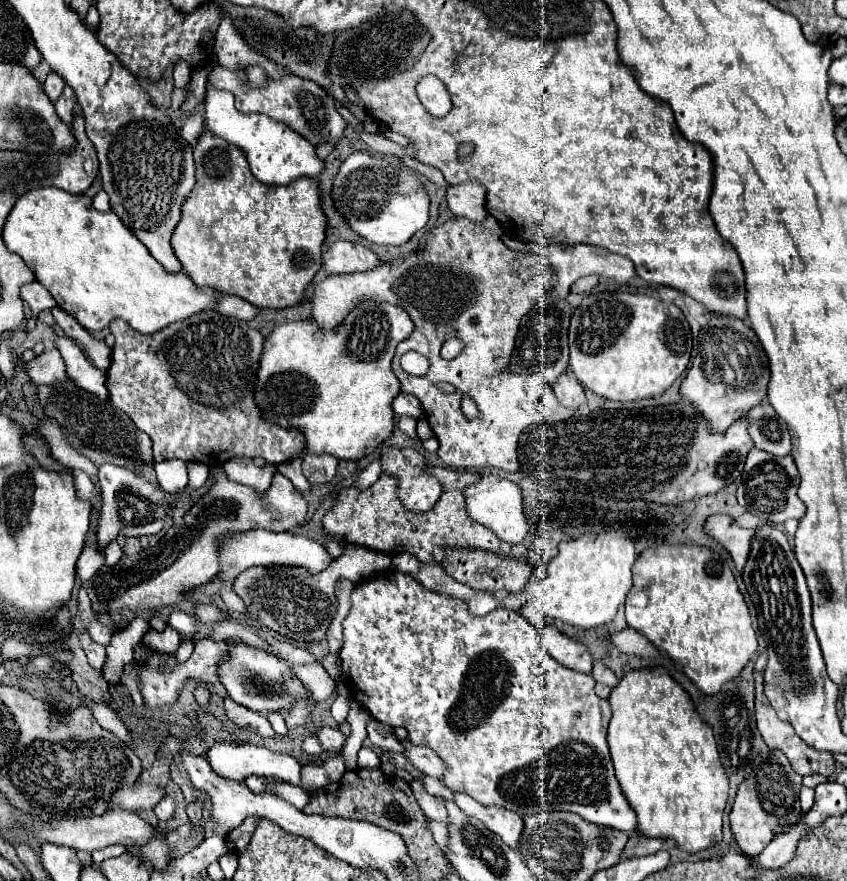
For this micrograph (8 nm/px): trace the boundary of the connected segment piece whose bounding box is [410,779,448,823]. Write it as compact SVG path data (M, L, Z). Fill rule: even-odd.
M414 779L410 785L412 785L412 792L423 812L426 813L428 817L432 817L432 819L440 819L440 821L448 823L448 813L446 813L444 803L442 803L440 799L436 799L434 795L426 793L426 791L422 789L422 781L420 781L420 779ZM438 805L442 807L442 811L438 811L438 809L440 809Z

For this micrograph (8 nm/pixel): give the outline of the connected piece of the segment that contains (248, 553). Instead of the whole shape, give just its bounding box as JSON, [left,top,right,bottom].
[216,531,332,621]

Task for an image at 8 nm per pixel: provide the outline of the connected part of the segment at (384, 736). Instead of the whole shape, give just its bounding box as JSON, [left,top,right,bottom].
[368,719,402,753]

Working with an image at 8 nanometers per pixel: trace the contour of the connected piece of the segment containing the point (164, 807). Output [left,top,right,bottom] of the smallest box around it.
[154,795,176,821]

